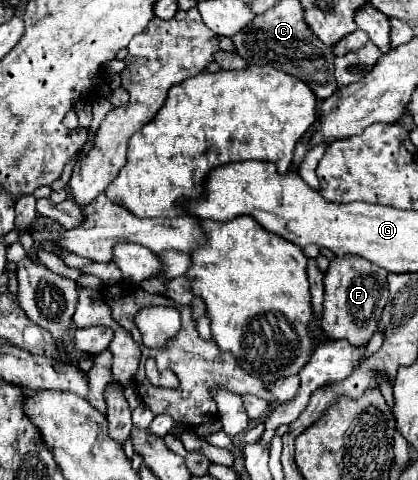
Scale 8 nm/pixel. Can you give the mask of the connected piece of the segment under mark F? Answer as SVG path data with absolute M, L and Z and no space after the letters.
M342 256L334 258L326 270L324 276L324 312L320 326L326 330L326 336L332 340L346 338L348 342L368 342L374 334L382 306L388 298L388 286L386 286L388 272L376 266L374 262L368 262L366 258L358 256Z

